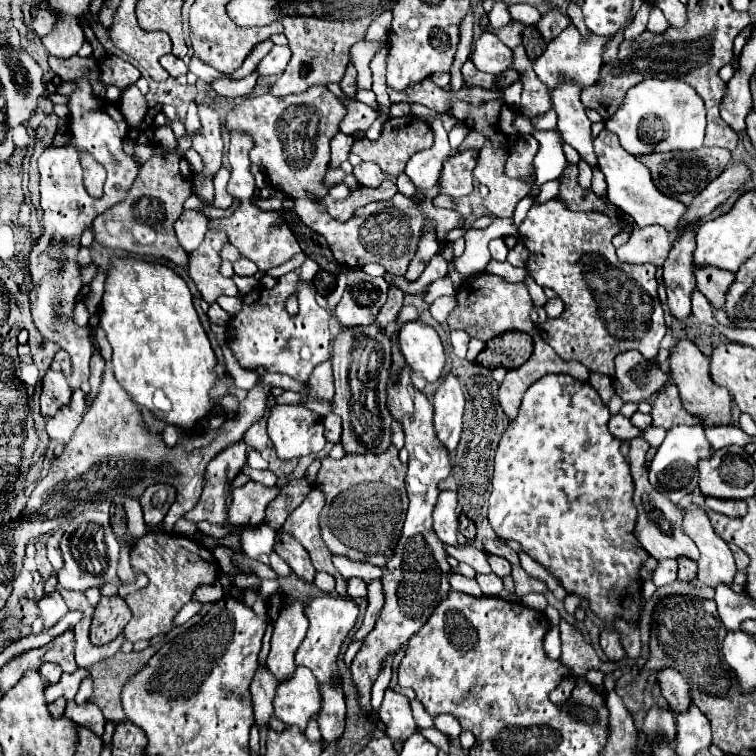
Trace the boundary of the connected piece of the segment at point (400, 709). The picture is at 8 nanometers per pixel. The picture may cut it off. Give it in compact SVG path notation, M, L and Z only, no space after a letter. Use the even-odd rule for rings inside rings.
M392 688L386 690L386 700L382 702L382 722L386 726L386 736L396 744L410 738L412 732L418 732L418 726L412 718L410 702L406 696L396 694Z

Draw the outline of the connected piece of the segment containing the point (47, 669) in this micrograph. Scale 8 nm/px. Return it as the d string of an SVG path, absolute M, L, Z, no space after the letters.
M44 664L40 668L40 676L48 682L48 684L56 684L60 680L60 674L62 674L62 668L58 664Z

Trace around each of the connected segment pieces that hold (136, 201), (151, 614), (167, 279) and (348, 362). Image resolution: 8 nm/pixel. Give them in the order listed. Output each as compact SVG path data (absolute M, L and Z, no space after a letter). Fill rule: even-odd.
M192 102L188 108L188 116L184 120L188 138L180 140L180 146L176 152L162 150L160 146L154 146L154 156L140 166L140 172L126 196L124 202L116 204L102 216L94 220L94 236L96 242L110 246L110 248L122 248L128 252L136 252L138 256L154 256L154 258L166 258L174 262L176 266L188 270L188 252L176 242L174 234L174 222L184 212L184 200L192 194L192 168L186 160L186 150L192 148L192 136L200 128L198 120L198 108ZM136 226L136 236L134 236Z
M152 528L136 540L130 552L130 562L134 572L142 572L148 576L146 588L136 590L134 594L128 594L124 598L132 610L132 620L124 628L124 636L130 642L150 640L158 634L170 632L174 628L174 616L186 602L192 600L194 590L204 584L216 584L220 576L218 562L210 550L198 546L188 536L164 532L160 528Z
M114 258L104 284L100 326L106 330L108 342L112 346L114 376L136 404L144 406L160 422L176 426L180 432L192 432L198 426L198 422L208 416L210 390L218 380L218 374L214 372L216 354L198 320L188 284L178 274L174 274L170 268L162 264L150 264L132 258ZM158 388L164 390L164 394L172 402L172 412L168 416L162 416L162 412L154 408L152 394Z
M376 324L368 328L348 328L348 330L338 330L332 348L334 348L332 368L336 380L334 414L342 418L342 428L344 428L342 446L348 454L364 454L364 452L380 454L392 444L390 440L392 414L386 402L388 370L392 364L390 338Z

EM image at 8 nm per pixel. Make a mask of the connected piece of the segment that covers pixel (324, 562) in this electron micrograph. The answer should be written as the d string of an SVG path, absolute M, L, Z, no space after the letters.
M312 488L306 500L286 518L282 530L286 534L292 534L310 554L312 564L316 570L330 572L336 578L336 592L340 596L346 596L348 582L340 576L340 572L332 566L332 552L328 546L324 546L322 534L320 534L320 512L326 504L326 498L320 490Z

